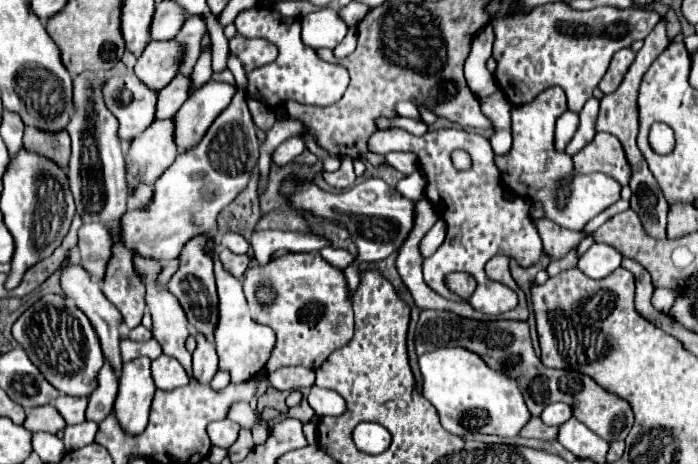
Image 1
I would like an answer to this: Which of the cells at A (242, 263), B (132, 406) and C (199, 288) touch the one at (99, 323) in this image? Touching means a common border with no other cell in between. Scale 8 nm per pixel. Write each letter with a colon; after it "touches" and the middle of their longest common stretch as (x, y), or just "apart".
A: apart
B: touches (121, 370)
C: apart

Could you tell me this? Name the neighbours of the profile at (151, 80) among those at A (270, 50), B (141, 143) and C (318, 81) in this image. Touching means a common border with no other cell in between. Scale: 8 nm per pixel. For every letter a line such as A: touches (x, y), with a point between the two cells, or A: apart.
A: apart
B: apart
C: apart

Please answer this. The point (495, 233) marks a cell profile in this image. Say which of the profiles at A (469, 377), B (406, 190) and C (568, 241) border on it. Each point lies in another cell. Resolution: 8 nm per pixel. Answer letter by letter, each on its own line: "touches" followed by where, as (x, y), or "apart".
A: apart
B: touches (424, 181)
C: touches (539, 235)

